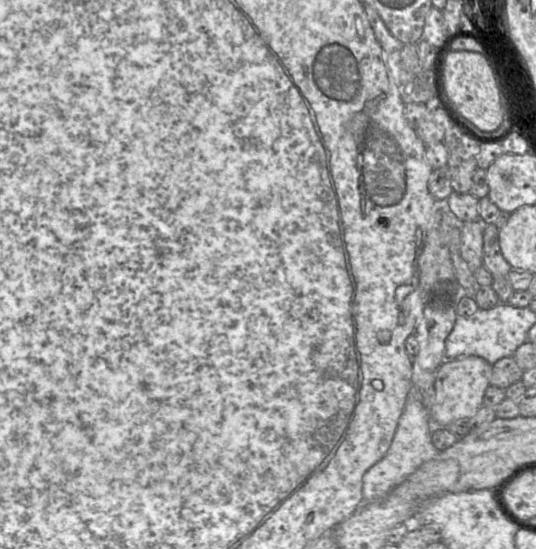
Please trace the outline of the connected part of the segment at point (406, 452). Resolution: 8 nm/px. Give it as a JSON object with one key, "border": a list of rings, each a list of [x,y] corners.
{"border":[[[411,392],[406,400],[403,412],[399,418],[396,432],[385,456],[369,468],[363,476],[362,492],[364,503],[371,503],[383,498],[395,486],[414,473],[423,463],[435,458],[439,450],[433,445],[431,432],[440,425],[431,421],[427,407]]]}

